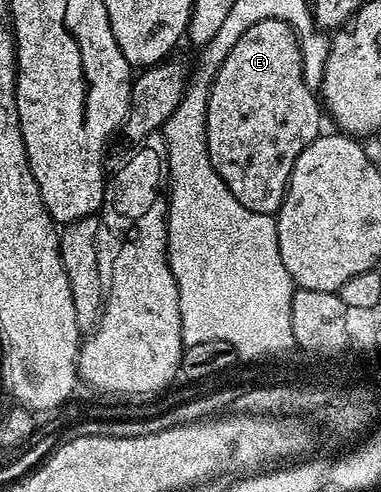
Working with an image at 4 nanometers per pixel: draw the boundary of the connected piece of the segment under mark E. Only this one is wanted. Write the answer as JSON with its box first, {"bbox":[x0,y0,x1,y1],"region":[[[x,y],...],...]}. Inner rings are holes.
{"bbox":[206,20,324,213],"region":[[[276,20],[256,22],[241,35],[224,59],[211,86],[207,104],[206,149],[216,174],[220,174],[228,190],[232,190],[234,197],[248,206],[248,210],[277,213],[286,197],[296,158],[300,158],[300,154],[304,154],[304,150],[323,131],[324,112],[319,97],[304,80],[303,49],[298,33],[290,25]]]}

